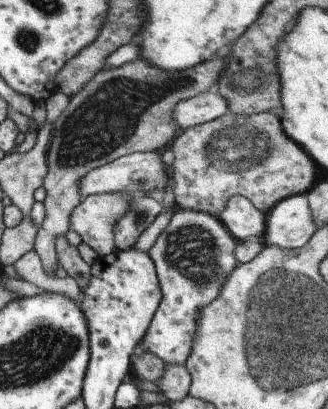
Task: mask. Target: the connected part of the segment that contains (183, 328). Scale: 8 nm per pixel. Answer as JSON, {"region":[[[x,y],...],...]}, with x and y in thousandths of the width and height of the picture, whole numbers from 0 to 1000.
{"region":[[[527,511],[497,570],[451,614],[473,636],[494,733],[433,829],[433,848],[506,890],[570,895],[585,870],[613,763],[671,721],[698,675],[729,650],[720,626],[732,589],[665,528],[601,513]]]}

